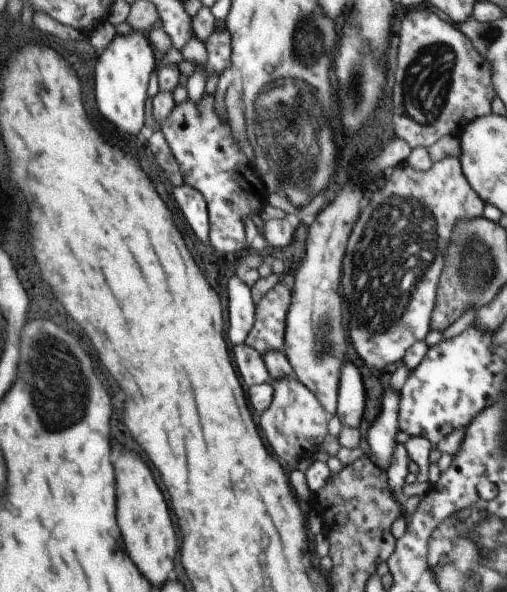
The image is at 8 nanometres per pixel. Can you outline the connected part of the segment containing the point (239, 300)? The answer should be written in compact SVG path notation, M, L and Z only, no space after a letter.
M236 276L228 280L228 302L226 302L226 312L230 318L230 338L232 344L242 344L244 338L248 336L252 324L254 324L254 300L250 288Z

